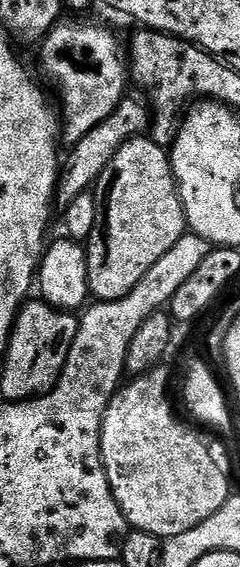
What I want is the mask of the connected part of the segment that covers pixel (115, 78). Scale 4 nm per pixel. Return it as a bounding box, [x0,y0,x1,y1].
[40,17,130,145]

